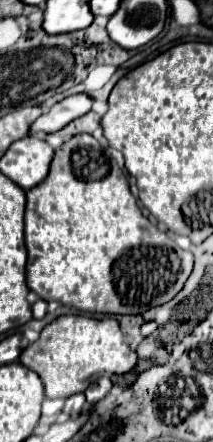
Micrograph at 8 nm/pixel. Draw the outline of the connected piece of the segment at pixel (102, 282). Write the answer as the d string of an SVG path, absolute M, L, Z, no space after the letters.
M87 133L75 135L55 149L45 181L27 191L25 245L29 253L29 289L45 301L59 301L89 313L145 313L151 307L171 301L183 289L193 269L193 253L179 249L167 233L151 225L137 207L137 199L131 195L129 183L109 149L101 147L101 143Z

